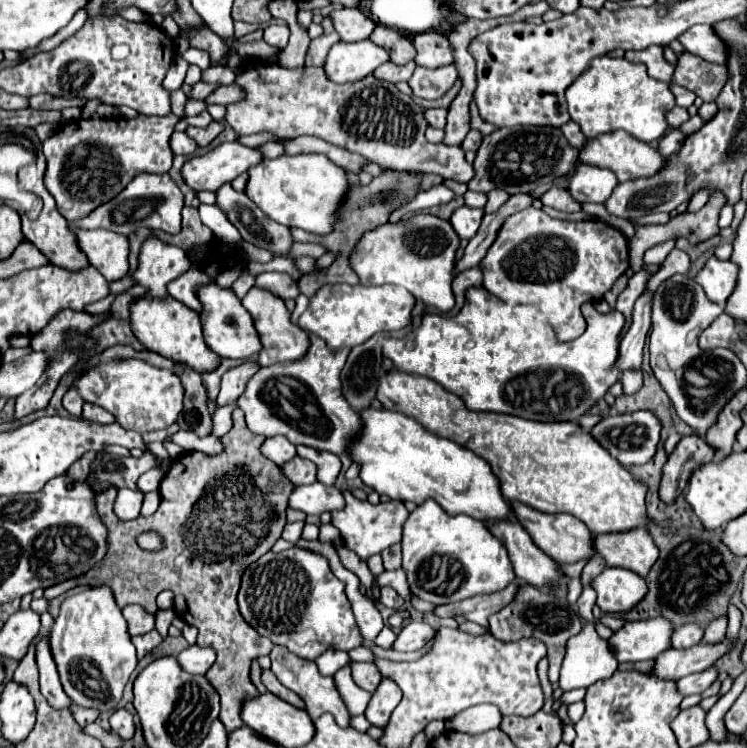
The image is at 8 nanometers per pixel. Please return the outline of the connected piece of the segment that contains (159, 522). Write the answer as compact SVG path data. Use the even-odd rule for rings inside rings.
M235 409L233 427L221 437L223 451L219 455L189 451L171 461L171 467L159 487L161 505L151 517L119 521L113 511L117 489L111 487L97 493L97 509L109 529L107 557L87 575L63 581L45 591L45 597L53 599L77 585L107 585L119 607L139 603L147 609L147 613L155 613L155 597L161 591L171 589L175 593L175 615L199 629L197 645L217 651L217 661L205 677L221 697L219 719L227 731L243 725L239 719L241 703L255 697L255 693L259 695L249 679L251 661L271 653L273 649L273 643L247 625L239 613L235 597L241 585L241 575L247 565L267 553L281 537L287 523L287 501L295 489L295 485L283 477L279 465L263 457L259 451L263 441L263 435L255 435L247 429L243 411ZM147 529L161 533L165 549L149 553L137 545L135 537ZM175 561L181 561L181 565L175 565ZM125 567L135 573L129 581L119 577L119 569Z

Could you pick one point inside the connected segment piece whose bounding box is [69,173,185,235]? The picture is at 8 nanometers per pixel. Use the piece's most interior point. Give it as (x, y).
(150, 200)

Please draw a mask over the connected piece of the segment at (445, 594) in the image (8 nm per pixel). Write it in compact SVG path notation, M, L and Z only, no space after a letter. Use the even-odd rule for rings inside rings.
M431 499L419 505L405 521L401 545L403 545L403 569L407 571L407 579L413 595L435 605L463 601L473 595L495 593L505 589L515 579L507 549L489 533L483 521L475 521L473 517L463 517L463 515L447 517L447 513L439 509L439 503Z

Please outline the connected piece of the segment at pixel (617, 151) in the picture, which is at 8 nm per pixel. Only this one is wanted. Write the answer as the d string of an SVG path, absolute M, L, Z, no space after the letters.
M619 131L607 133L597 139L589 139L585 143L585 147L581 149L579 159L587 165L611 169L621 183L631 181L631 179L639 179L639 177L653 177L665 165L665 157L655 147L643 145L643 141L635 141L635 137L631 137L629 133L619 133Z

